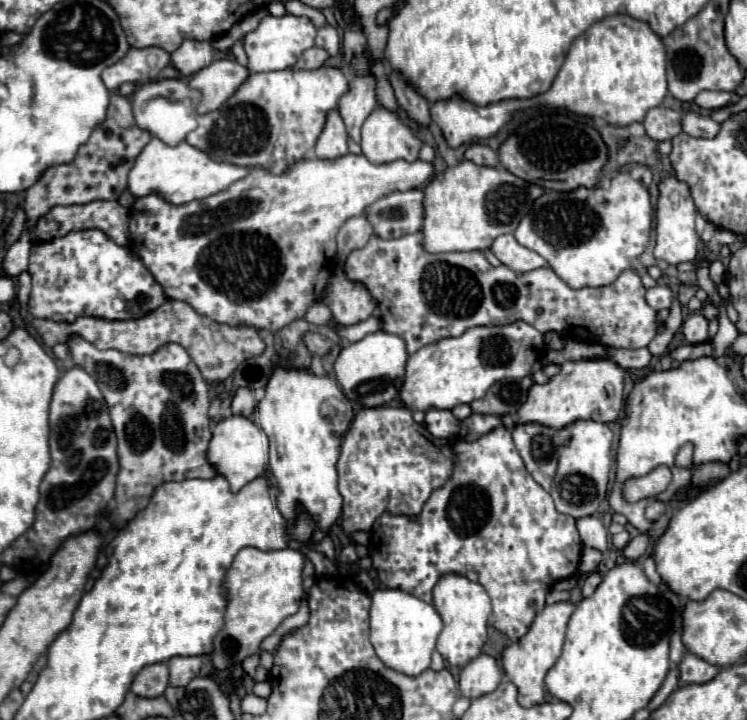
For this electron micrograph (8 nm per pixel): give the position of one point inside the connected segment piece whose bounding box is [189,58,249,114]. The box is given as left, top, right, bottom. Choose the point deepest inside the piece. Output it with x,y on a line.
216,82

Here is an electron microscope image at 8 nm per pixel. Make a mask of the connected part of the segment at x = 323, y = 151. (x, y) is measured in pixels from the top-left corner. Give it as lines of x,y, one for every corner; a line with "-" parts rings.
337,110
329,112
327,124
315,144
315,156
321,160
337,160
337,156
349,154
345,124

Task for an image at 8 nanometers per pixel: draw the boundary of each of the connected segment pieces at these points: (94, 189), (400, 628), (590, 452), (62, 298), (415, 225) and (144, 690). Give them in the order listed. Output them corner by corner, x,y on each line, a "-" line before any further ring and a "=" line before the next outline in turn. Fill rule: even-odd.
111,94
105,122
91,132
89,140
77,150
73,162
47,168
39,182
25,192
25,214
29,218
29,228
31,222
47,214
53,206
89,204
93,200
117,200
127,190
127,174
133,168
137,154
149,140
151,136
145,130
139,130
133,120
131,102
121,94
=
381,588
381,590
375,590
371,600
373,600
373,606
371,606
371,618
369,618
369,624
371,624
369,638
381,662
387,668
393,668
407,676
419,676
421,672
425,672
431,664
431,654
435,650
435,642
443,626
437,610
431,604
401,590
=
579,420
563,430
545,428
539,424
521,424
513,428
513,442
525,462
527,472
537,484
543,486
555,500
561,514
581,518
597,512
607,496
609,468
611,468
611,442
613,432
603,422
=
101,230
71,232
51,242
37,242
31,248
29,274
33,278
29,312
35,318
61,322
73,322
77,316
131,320
153,312
167,300
145,264
=
419,188
391,192
365,208
367,220
373,224
373,234
381,238
401,238
421,230
423,222
423,192
=
167,663
145,666
133,680
131,692
141,698
157,698
169,686
169,670

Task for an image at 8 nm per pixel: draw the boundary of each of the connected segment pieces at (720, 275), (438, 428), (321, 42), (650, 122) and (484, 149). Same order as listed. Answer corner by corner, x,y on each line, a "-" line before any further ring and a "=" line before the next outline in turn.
717,260
717,262
711,262
711,268
709,268
709,278
715,282
715,284
721,284
725,280
725,266
=
427,410
425,426
437,438
455,438
459,434
459,420
449,410
=
329,24
321,26
317,30
317,40
315,40
315,46
319,48
325,48
331,56
335,56
339,52
339,36
337,36
337,30
=
657,106
645,114
643,126
645,126
645,134
651,140
655,140
655,142
671,140
673,136
677,136
681,132
681,114
671,108
=
483,144
469,146
467,152
465,152
465,158
471,160
471,162
475,162
475,164
481,164
481,166
491,166
491,168
499,166
497,154
489,146
483,146

